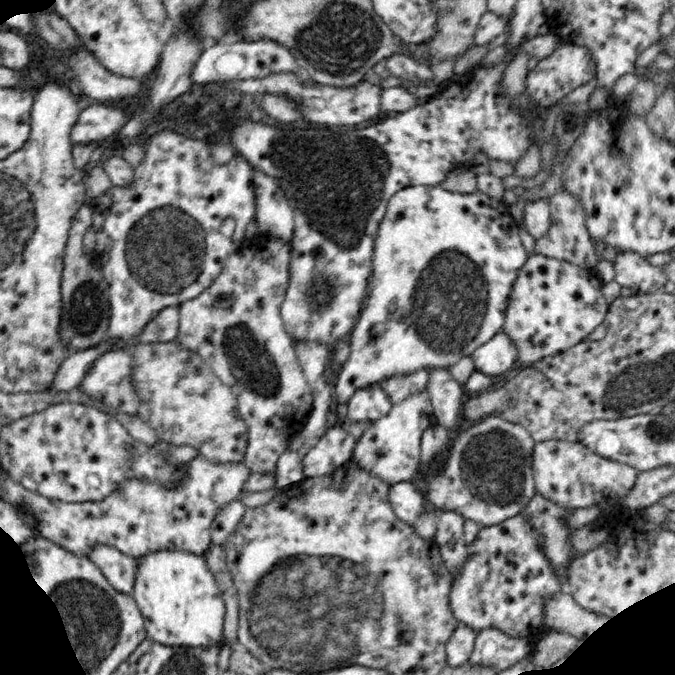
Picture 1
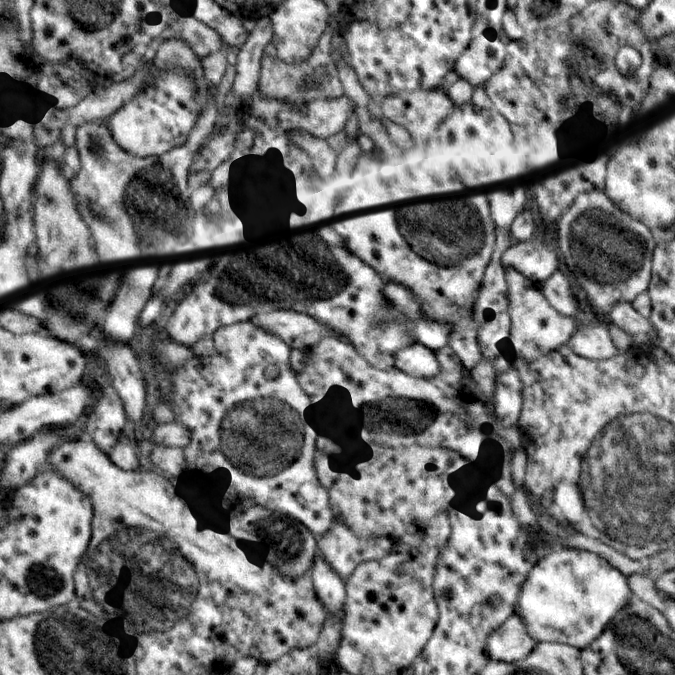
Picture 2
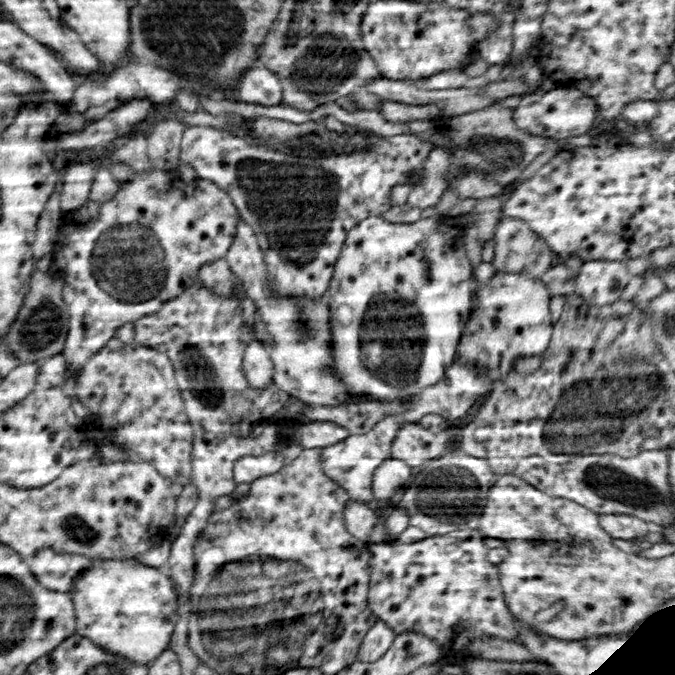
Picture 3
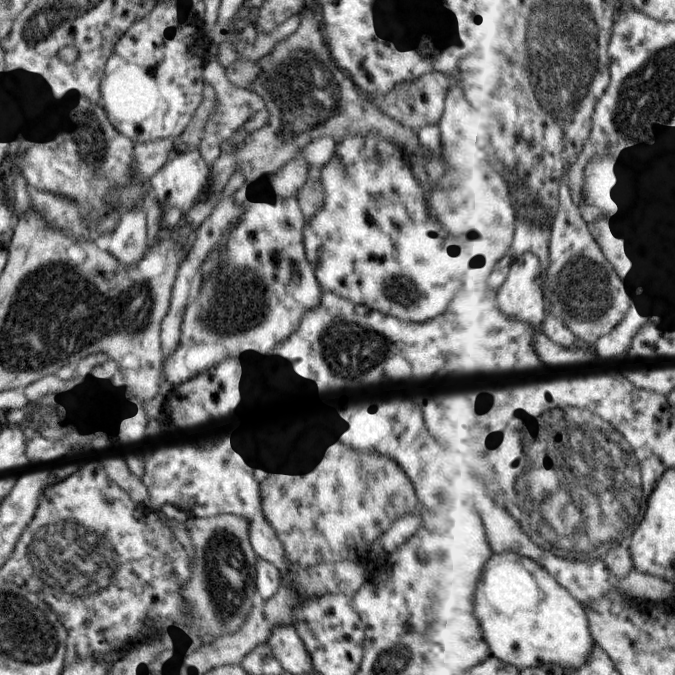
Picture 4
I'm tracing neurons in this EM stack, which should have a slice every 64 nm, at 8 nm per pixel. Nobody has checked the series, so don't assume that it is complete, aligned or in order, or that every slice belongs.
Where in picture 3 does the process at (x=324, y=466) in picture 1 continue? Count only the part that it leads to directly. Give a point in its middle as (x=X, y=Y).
(x=248, y=470)

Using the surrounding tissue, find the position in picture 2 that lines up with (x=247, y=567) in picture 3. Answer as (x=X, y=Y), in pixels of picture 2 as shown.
(x=587, y=470)

